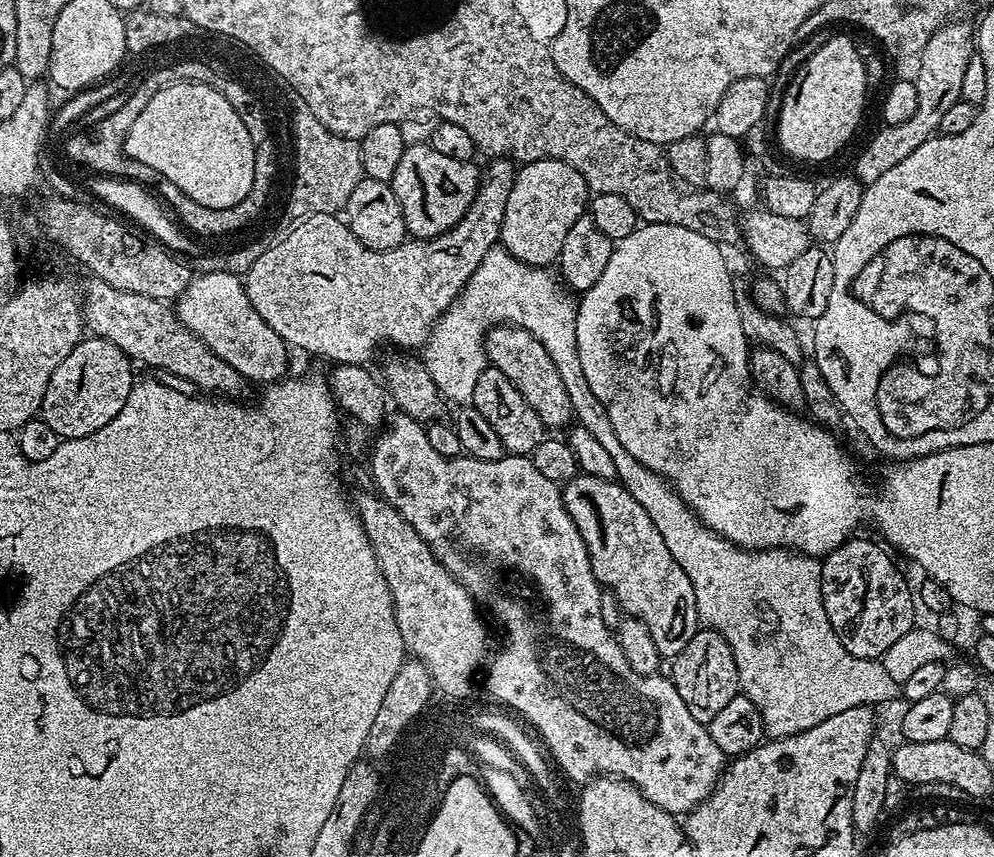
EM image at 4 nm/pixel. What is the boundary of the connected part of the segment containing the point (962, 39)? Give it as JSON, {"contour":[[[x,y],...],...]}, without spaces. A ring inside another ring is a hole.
{"contour":[[[952,20],[942,25],[926,42],[923,50],[918,55],[919,70],[917,76],[914,78],[914,86],[916,88],[916,111],[906,122],[894,125],[881,125],[880,130],[869,140],[864,150],[859,154],[856,160],[856,169],[854,175],[861,184],[867,186],[873,184],[885,172],[893,166],[898,166],[907,155],[914,154],[919,146],[935,135],[939,131],[939,126],[942,122],[943,115],[946,111],[954,106],[954,102],[960,100],[962,90],[963,75],[966,74],[966,66],[974,58],[974,32],[970,24],[958,22],[960,20]]]}

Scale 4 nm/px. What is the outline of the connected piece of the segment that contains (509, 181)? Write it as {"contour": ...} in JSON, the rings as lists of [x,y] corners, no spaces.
{"contour":[[[496,158],[491,161],[492,164],[487,169],[483,169],[480,178],[480,188],[476,191],[474,202],[470,202],[470,210],[466,210],[466,214],[450,231],[442,233],[440,236],[431,236],[429,240],[417,240],[408,238],[404,243],[396,248],[382,249],[376,251],[368,249],[362,242],[355,237],[348,227],[347,223],[339,215],[331,212],[323,212],[322,214],[314,214],[306,216],[303,220],[295,223],[287,232],[277,239],[260,258],[258,262],[254,262],[254,266],[250,266],[250,270],[243,277],[244,288],[248,292],[250,302],[254,306],[254,310],[258,310],[258,314],[262,314],[262,322],[266,322],[270,326],[270,330],[274,330],[274,334],[278,334],[284,339],[284,343],[293,349],[301,348],[304,352],[309,352],[312,356],[325,356],[326,359],[332,360],[335,365],[339,364],[358,364],[367,365],[368,355],[385,340],[388,346],[395,346],[400,350],[416,350],[427,340],[429,332],[432,331],[432,325],[436,319],[445,312],[449,305],[456,300],[456,297],[464,291],[464,287],[468,285],[470,274],[474,274],[474,270],[478,268],[482,262],[482,258],[492,248],[500,244],[500,231],[502,230],[502,222],[506,218],[506,202],[510,199],[510,188],[514,186],[514,180],[518,171],[517,165],[508,158]]]}

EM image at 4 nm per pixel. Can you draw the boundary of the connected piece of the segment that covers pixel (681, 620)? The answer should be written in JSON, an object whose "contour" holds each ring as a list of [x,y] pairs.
{"contour":[[[577,474],[563,485],[562,495],[574,526],[578,526],[582,534],[582,542],[586,542],[596,581],[607,591],[608,588],[612,591],[611,599],[618,605],[621,613],[644,625],[644,629],[654,640],[654,646],[658,646],[661,657],[674,658],[698,630],[694,586],[690,586],[686,570],[682,570],[682,566],[674,562],[674,554],[670,554],[666,542],[662,542],[662,534],[658,534],[654,522],[650,522],[650,514],[646,514],[646,510],[638,506],[638,502],[622,484],[613,480]]]}

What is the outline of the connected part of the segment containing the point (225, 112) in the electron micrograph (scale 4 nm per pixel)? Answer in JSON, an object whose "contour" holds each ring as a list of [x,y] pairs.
{"contour":[[[199,83],[172,84],[155,94],[124,139],[124,152],[131,160],[150,166],[160,178],[174,182],[194,202],[216,208],[234,207],[250,193],[255,176],[255,150],[241,113],[218,90]]]}

